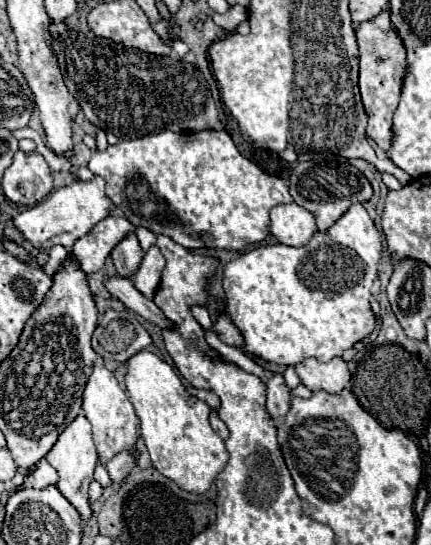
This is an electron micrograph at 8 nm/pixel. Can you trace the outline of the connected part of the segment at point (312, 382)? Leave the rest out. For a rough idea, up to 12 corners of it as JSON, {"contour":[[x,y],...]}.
{"contour":[[313,357],[295,365],[311,391],[341,393],[349,385],[347,363]]}

